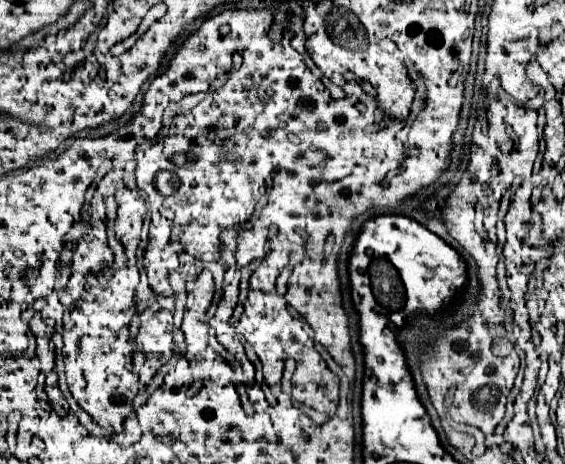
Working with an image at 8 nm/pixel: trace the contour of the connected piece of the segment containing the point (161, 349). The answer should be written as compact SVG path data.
M166 307L155 313L153 319L141 326L137 333L137 342L142 345L142 352L147 355L168 354L173 349L172 328L170 320L173 313Z

